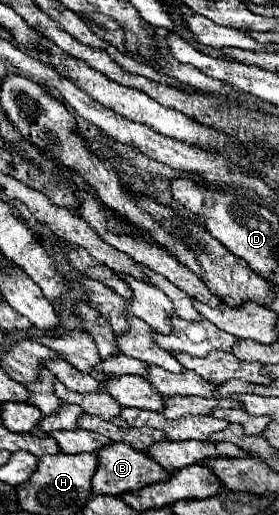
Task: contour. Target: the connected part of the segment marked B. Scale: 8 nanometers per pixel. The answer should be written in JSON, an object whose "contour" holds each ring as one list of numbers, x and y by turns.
{"contour":[[114,442,112,446,106,446,96,454,100,458,100,466,96,470,96,478,92,480,92,488,96,494,108,494,108,496,120,496,124,492,136,492,150,484,166,482,172,474,162,468,154,458,150,458,146,452,138,452,128,442]]}

